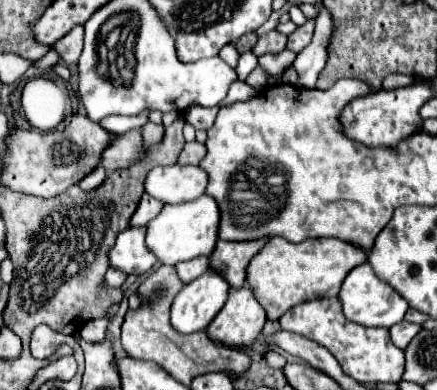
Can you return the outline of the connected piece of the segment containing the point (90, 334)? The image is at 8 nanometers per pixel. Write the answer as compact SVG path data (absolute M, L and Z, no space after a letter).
M113 305L111 309L109 309L109 313L103 317L103 319L93 319L93 321L87 321L85 323L85 327L82 328L80 334L82 338L89 343L101 343L103 339L105 339L105 329L107 329L107 321L109 321L109 317L111 315L115 315L117 313L117 305Z

